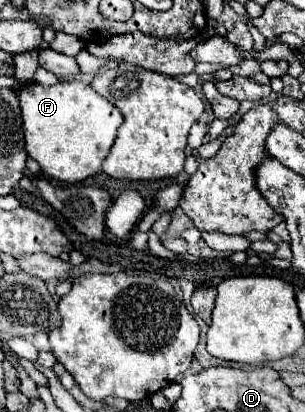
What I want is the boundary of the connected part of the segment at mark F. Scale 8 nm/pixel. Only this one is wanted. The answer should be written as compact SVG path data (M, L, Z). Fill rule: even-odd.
M59 81L51 87L29 83L19 89L17 97L21 103L21 117L25 129L25 151L31 159L35 159L41 165L41 171L47 177L73 185L87 177L93 177L101 169L101 163L115 141L117 129L123 123L123 117L117 107L107 103L91 85L85 85L81 81Z

